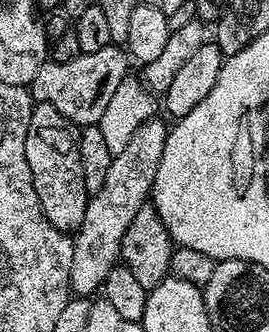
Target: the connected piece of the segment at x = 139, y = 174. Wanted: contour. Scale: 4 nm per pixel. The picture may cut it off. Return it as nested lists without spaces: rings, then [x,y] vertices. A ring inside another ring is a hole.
[[[160,117],[150,118],[136,130],[134,137],[130,139],[130,145],[126,145],[122,153],[113,155],[110,170],[106,173],[106,185],[102,185],[98,193],[90,196],[86,205],[86,217],[82,217],[82,225],[74,232],[70,288],[73,296],[95,296],[104,286],[106,273],[118,266],[122,236],[130,221],[134,221],[138,209],[149,202],[169,130],[169,124],[164,124]]]

